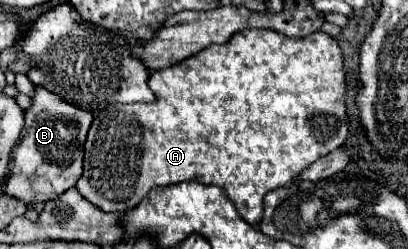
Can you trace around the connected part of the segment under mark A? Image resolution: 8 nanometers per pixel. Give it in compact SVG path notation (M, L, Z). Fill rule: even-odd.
M240 30L236 32L226 44L212 44L198 54L168 66L164 70L156 70L148 78L148 86L156 96L156 102L152 104L112 104L104 110L98 110L94 116L94 122L90 126L86 146L84 146L84 174L76 184L76 190L92 202L96 208L104 212L130 212L134 210L154 188L162 186L174 186L182 182L200 182L206 186L218 186L226 192L226 196L234 202L238 214L248 222L256 224L262 218L262 200L266 192L290 184L290 180L300 174L306 166L316 162L318 158L324 158L332 150L340 148L348 134L348 116L344 108L344 58L334 38L330 38L324 32L310 34L306 38L288 38L274 30Z

